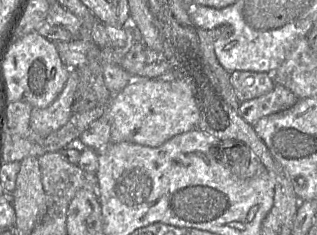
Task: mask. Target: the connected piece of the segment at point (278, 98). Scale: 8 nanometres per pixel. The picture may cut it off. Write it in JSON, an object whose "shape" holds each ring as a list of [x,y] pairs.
{"shape":[[[276,83],[271,92],[240,102],[239,113],[246,122],[254,125],[265,116],[281,112],[293,106],[298,99],[292,91]]]}

